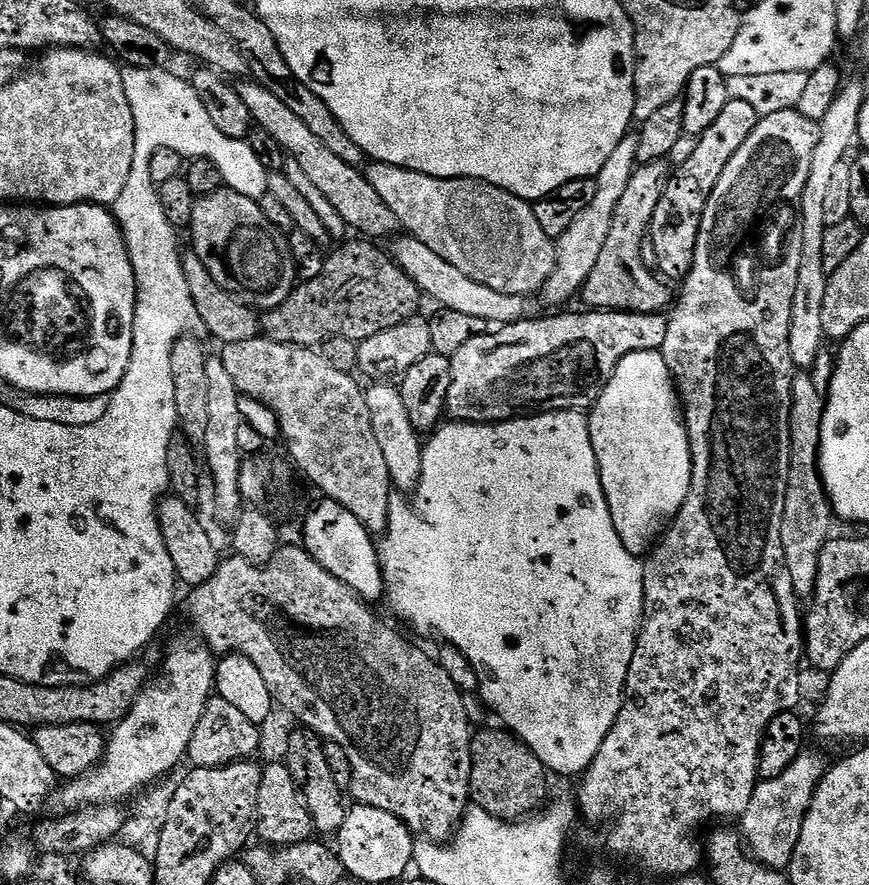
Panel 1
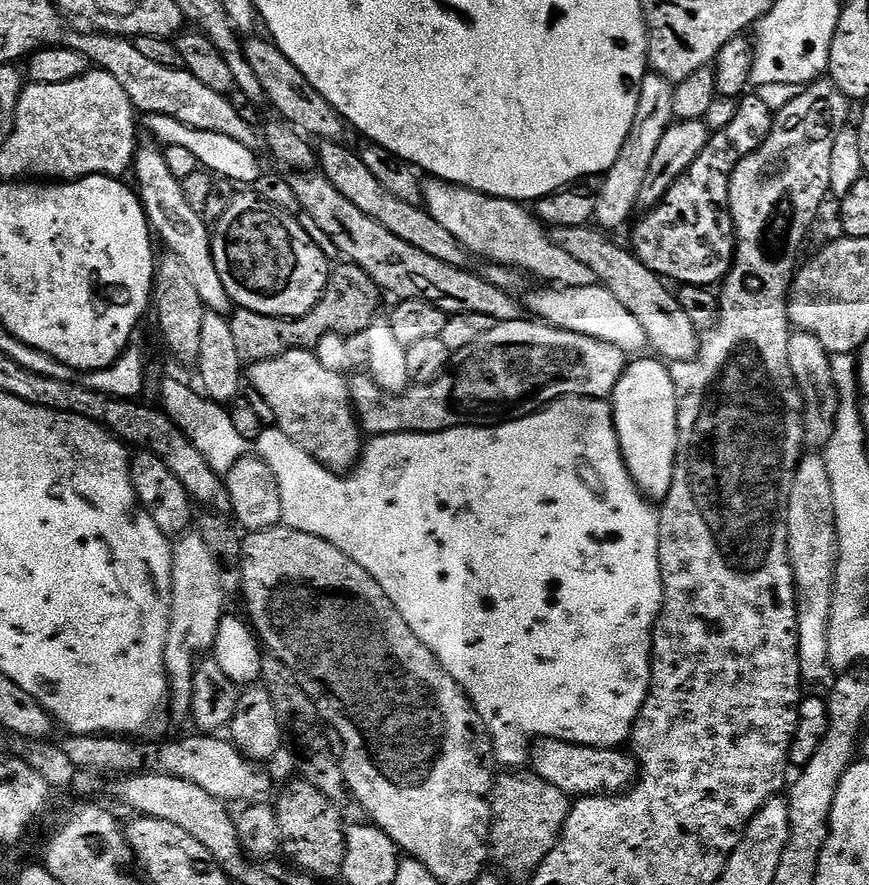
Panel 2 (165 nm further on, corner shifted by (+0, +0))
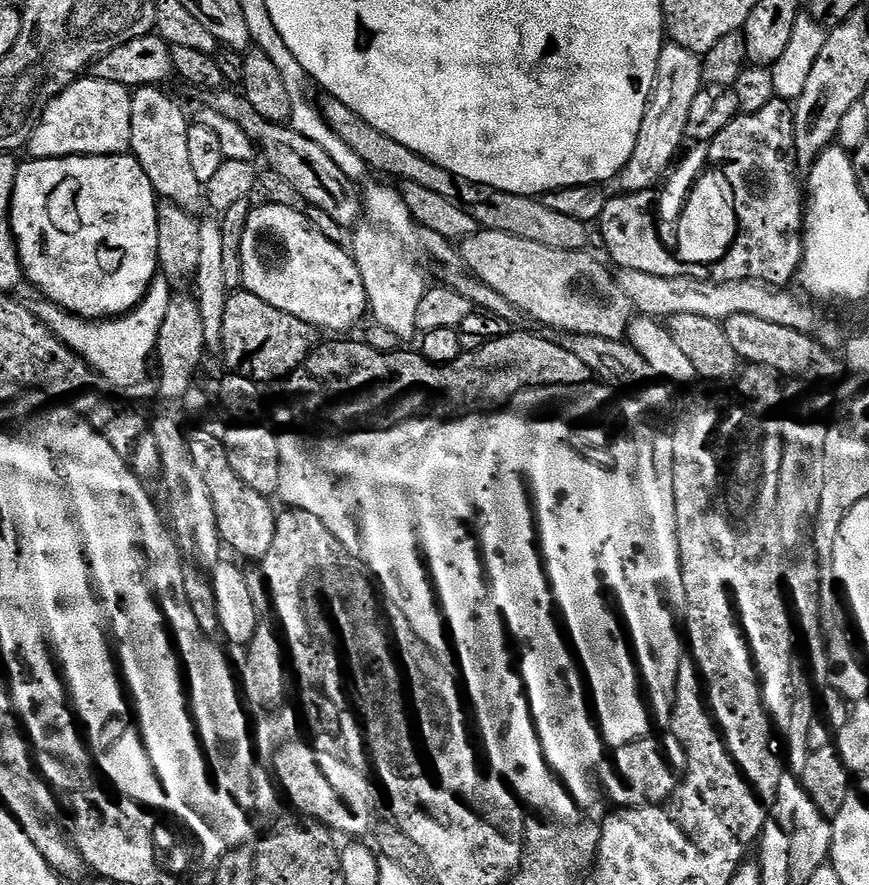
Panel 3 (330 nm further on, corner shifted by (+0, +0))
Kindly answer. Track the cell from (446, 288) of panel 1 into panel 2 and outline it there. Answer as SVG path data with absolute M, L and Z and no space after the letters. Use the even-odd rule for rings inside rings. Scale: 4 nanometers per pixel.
M595 283L588 287L560 286L545 289L532 292L524 298L525 309L529 309L529 313L543 323L570 333L585 334L587 337L610 342L628 356L639 355L643 353L640 351L649 347L648 335L639 325L638 318L626 306L622 306L604 285Z

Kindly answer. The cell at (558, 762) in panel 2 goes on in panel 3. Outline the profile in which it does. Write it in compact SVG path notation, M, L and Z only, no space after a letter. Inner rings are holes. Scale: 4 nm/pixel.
M664 734L661 740L645 737L635 740L615 753L612 768L605 767L604 792L617 804L617 809L654 808L671 800L690 768L688 752L675 735Z

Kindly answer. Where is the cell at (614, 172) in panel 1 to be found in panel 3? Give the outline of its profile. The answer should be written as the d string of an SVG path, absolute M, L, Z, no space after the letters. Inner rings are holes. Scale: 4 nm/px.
M665 43L662 54L658 58L656 88L652 92L652 100L648 104L646 114L642 118L642 130L638 134L634 154L630 154L630 162L626 162L618 177L618 184L624 187L621 189L625 193L647 192L659 185L656 183L663 178L664 171L671 166L680 143L685 143L690 110L703 84L704 66L701 57L677 44Z

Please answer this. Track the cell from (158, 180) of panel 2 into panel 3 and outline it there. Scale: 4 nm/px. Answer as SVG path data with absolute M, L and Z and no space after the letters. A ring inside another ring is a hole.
M160 86L139 87L132 92L132 105L130 114L130 130L132 131L131 155L136 157L142 170L146 170L146 178L154 186L157 197L161 201L169 204L178 204L181 208L188 209L189 212L199 213L199 208L205 207L206 200L202 195L202 185L198 182L198 177L194 174L194 165L190 162L190 150L186 146L190 120L184 117L184 112L180 109L180 104L172 96L167 96L163 92L164 88Z

